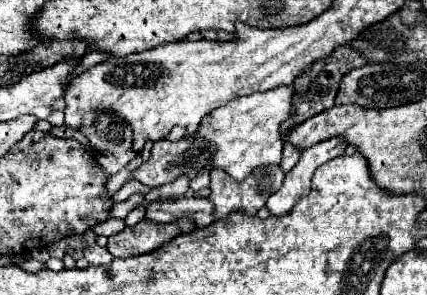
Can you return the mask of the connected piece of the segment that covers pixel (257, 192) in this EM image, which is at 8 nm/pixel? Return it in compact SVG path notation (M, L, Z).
M268 165L268 169L256 169L256 173L242 183L232 181L232 177L220 173L220 169L212 169L210 177L210 201L216 205L216 219L220 219L236 209L256 215L266 205L268 197L280 189L284 171L280 165Z

